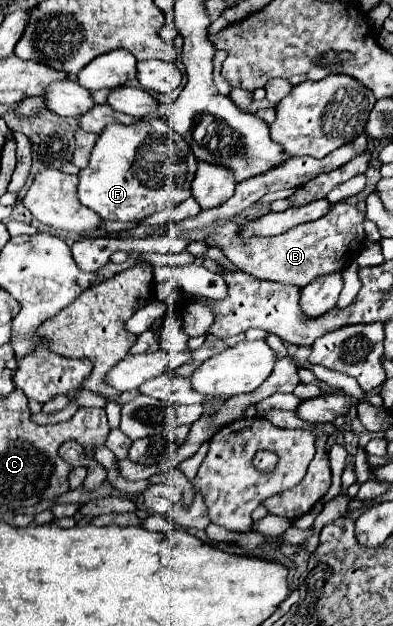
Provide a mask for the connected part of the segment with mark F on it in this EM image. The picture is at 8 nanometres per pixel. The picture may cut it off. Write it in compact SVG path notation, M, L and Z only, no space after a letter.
M160 116L140 120L134 126L112 124L100 132L90 164L78 174L78 196L84 206L98 212L104 220L144 220L154 212L174 208L190 198L196 164L190 146Z

